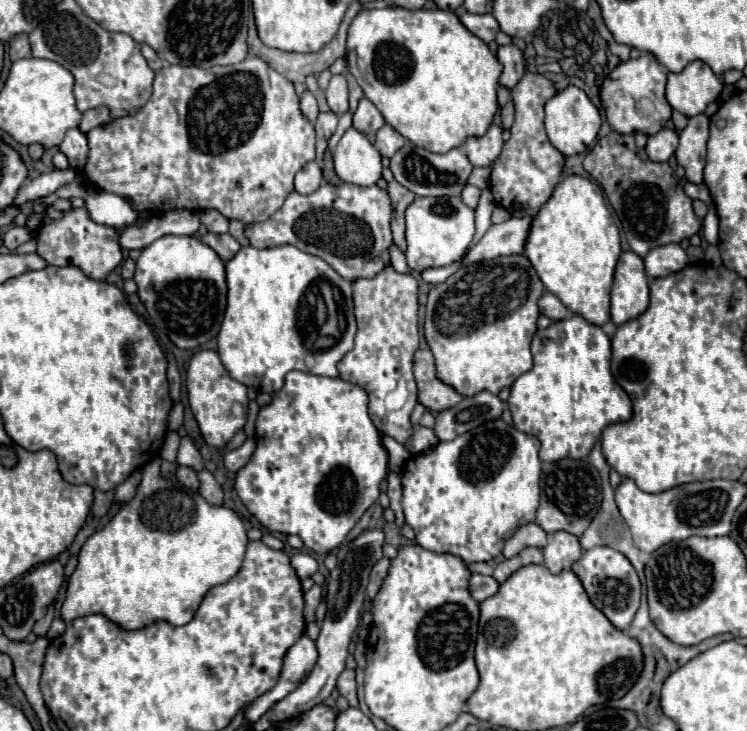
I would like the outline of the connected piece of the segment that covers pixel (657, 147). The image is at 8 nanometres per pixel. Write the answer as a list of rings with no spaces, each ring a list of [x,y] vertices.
[[[662,127],[658,133],[650,135],[648,137],[648,143],[646,143],[646,153],[652,161],[668,161],[674,151],[678,147],[678,133],[670,127]]]

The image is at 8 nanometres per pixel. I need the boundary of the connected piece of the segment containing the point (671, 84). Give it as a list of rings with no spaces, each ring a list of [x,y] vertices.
[[[692,61],[684,71],[668,75],[666,99],[676,111],[696,117],[718,99],[720,91],[722,83],[714,71],[704,61]]]

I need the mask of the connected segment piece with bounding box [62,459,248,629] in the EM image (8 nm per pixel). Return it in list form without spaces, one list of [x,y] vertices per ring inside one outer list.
[[[156,459],[144,467],[142,483],[138,485],[134,499],[128,501],[102,531],[94,533],[82,545],[78,567],[70,577],[66,601],[62,605],[62,619],[68,623],[80,615],[102,613],[122,629],[140,629],[154,621],[186,625],[192,621],[204,595],[238,573],[246,543],[244,523],[230,507],[210,505],[200,493],[176,481],[162,479],[160,463]]]

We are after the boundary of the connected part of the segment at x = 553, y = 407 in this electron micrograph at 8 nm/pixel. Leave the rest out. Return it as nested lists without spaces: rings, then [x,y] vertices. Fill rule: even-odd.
[[[580,315],[554,321],[548,329],[534,335],[534,367],[514,381],[508,407],[512,411],[516,429],[536,435],[540,439],[542,461],[560,461],[566,457],[586,459],[606,425],[628,421],[632,417],[632,401],[610,373],[610,353],[610,337],[602,331],[602,327],[590,325]]]

